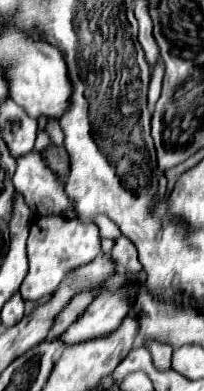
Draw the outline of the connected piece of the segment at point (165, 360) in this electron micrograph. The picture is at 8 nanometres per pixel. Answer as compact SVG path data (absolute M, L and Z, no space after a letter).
M143 339L141 343L149 349L157 369L171 369L171 353L173 353L171 345L165 345L165 343L159 343L153 339Z

